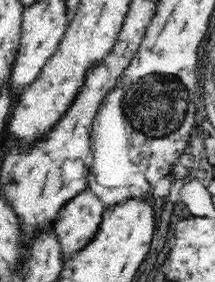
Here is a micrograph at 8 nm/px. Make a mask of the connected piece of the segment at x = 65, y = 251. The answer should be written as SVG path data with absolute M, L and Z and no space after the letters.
M89 189L64 206L53 227L64 264L96 241L104 212L104 204Z

